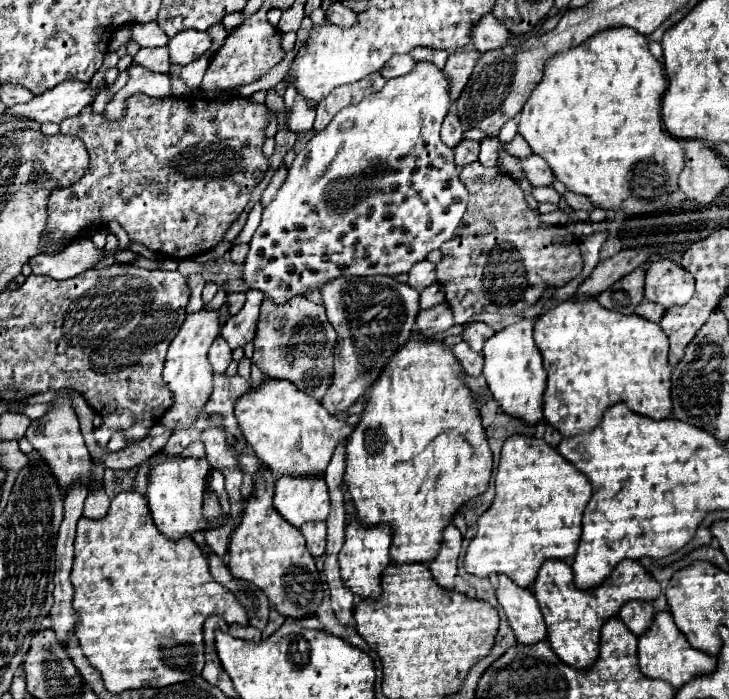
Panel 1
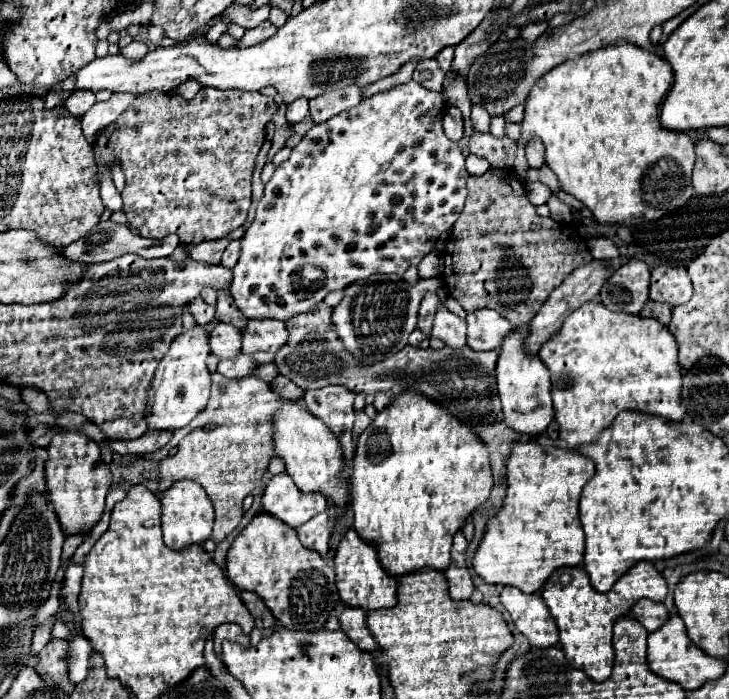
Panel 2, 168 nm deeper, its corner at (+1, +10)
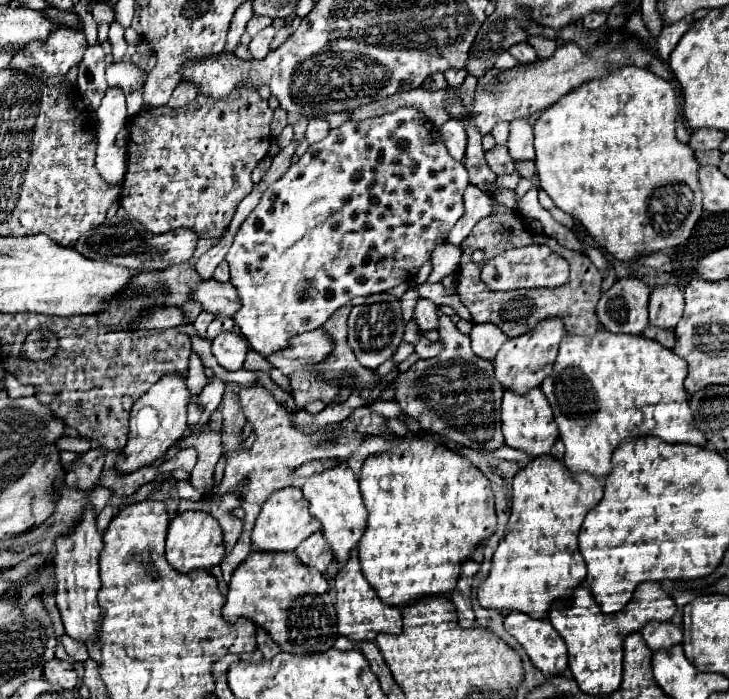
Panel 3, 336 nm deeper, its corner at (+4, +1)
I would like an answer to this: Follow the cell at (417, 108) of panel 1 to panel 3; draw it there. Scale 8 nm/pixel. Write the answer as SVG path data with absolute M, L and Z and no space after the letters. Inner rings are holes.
M402 107L396 109L394 113L384 113L372 119L364 121L348 121L336 129L330 129L330 133L322 139L316 141L308 147L308 151L298 159L298 163L290 165L290 169L276 181L272 183L256 209L248 215L248 219L242 223L240 231L234 237L234 243L226 255L226 261L230 265L230 281L236 287L242 307L236 311L234 321L240 327L242 335L250 341L250 347L258 351L262 357L268 357L270 353L282 349L288 345L288 339L292 335L304 333L304 331L314 331L324 325L324 321L342 305L346 305L350 299L360 297L360 295L370 295L378 291L388 291L400 283L414 281L418 269L430 259L432 249L440 243L446 241L448 231L454 227L454 223L462 217L464 213L464 191L470 185L468 181L468 171L466 167L452 159L448 149L444 147L444 141L440 139L438 129L428 121L428 117L422 111L416 111L414 107Z

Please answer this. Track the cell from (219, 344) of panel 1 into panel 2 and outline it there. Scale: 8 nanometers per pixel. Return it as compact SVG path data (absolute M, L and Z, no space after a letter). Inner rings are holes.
M217 322L215 328L209 334L211 342L211 354L221 358L233 358L241 352L241 330L233 324Z

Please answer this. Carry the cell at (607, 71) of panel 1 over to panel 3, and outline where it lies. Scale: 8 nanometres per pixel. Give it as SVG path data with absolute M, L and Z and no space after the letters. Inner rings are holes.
M622 67L562 95L556 103L540 111L534 125L540 187L550 195L558 209L578 219L594 241L620 261L682 245L700 219L700 165L694 159L694 151L688 145L682 145L674 135L676 115L678 107L672 83L640 67ZM668 183L676 183L676 187L658 189Z

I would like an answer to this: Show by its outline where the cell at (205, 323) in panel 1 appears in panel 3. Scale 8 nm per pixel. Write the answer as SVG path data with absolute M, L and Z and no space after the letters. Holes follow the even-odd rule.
M164 375L162 379L158 379L150 387L150 391L144 393L132 407L128 443L122 449L122 457L116 461L118 471L132 473L160 459L174 445L174 441L178 441L184 435L188 427L186 415L188 415L190 401L192 401L192 395L186 385L186 375Z

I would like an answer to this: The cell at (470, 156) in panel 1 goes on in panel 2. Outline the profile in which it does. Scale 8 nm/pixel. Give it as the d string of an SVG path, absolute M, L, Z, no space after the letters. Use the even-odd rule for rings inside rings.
M475 132L469 138L469 150L471 154L485 158L491 168L513 168L515 154L517 154L517 142L511 138L495 138L491 134Z

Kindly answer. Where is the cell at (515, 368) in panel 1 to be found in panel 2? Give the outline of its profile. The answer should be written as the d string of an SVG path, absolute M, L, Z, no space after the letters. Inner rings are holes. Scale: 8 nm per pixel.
M519 326L507 336L507 340L503 340L497 366L497 390L503 404L503 422L519 434L537 436L545 432L549 422L553 420L551 380L549 380L549 370L543 366L539 356L525 354L523 342L525 342L525 326Z

